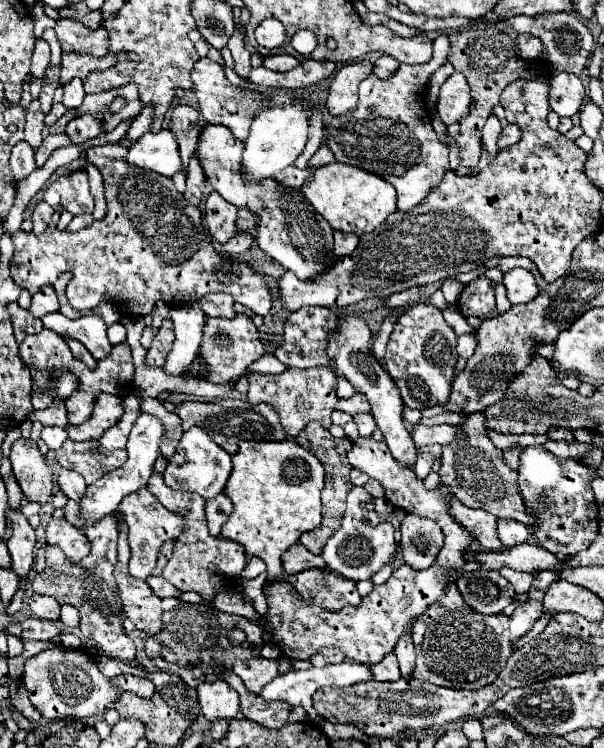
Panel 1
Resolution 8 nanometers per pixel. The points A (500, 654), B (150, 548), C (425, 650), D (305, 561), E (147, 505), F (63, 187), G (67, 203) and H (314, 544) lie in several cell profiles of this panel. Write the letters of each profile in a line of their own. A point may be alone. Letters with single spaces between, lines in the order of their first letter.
A C
B E
D
F G
H

